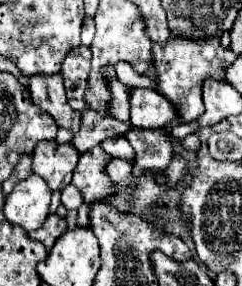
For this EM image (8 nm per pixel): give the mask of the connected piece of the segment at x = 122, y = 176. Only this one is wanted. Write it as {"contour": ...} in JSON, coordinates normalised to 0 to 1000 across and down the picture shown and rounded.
{"contour":[[[459,556],[459,570],[442,577],[442,605],[475,640],[492,640],[492,633],[517,633],[525,619],[550,612],[550,577],[508,556]]]}

